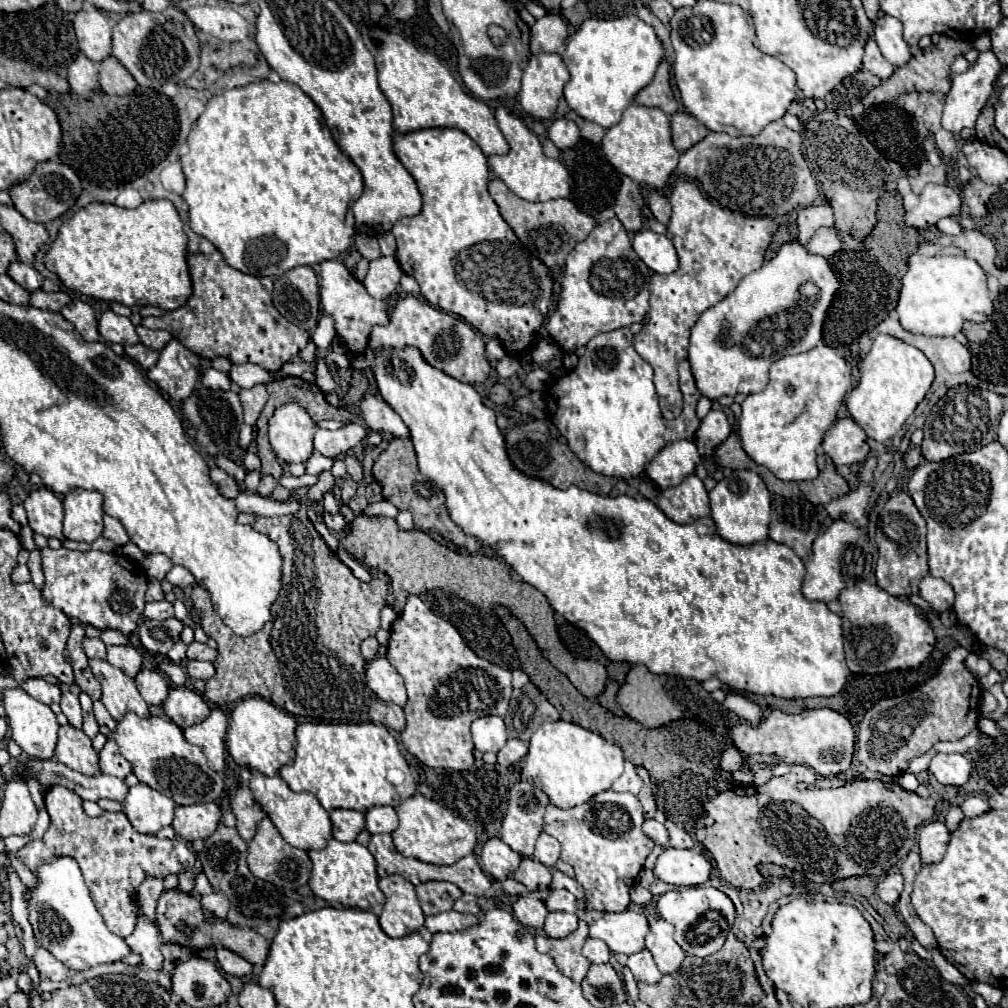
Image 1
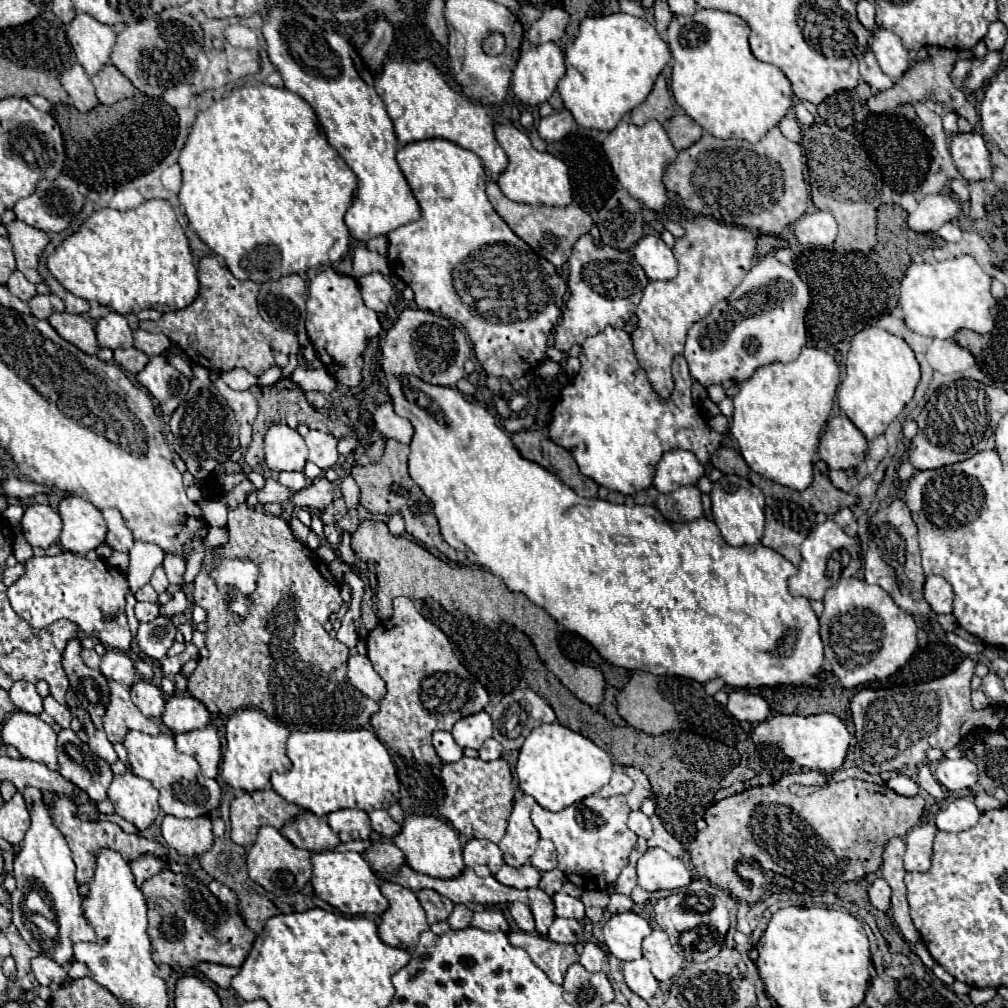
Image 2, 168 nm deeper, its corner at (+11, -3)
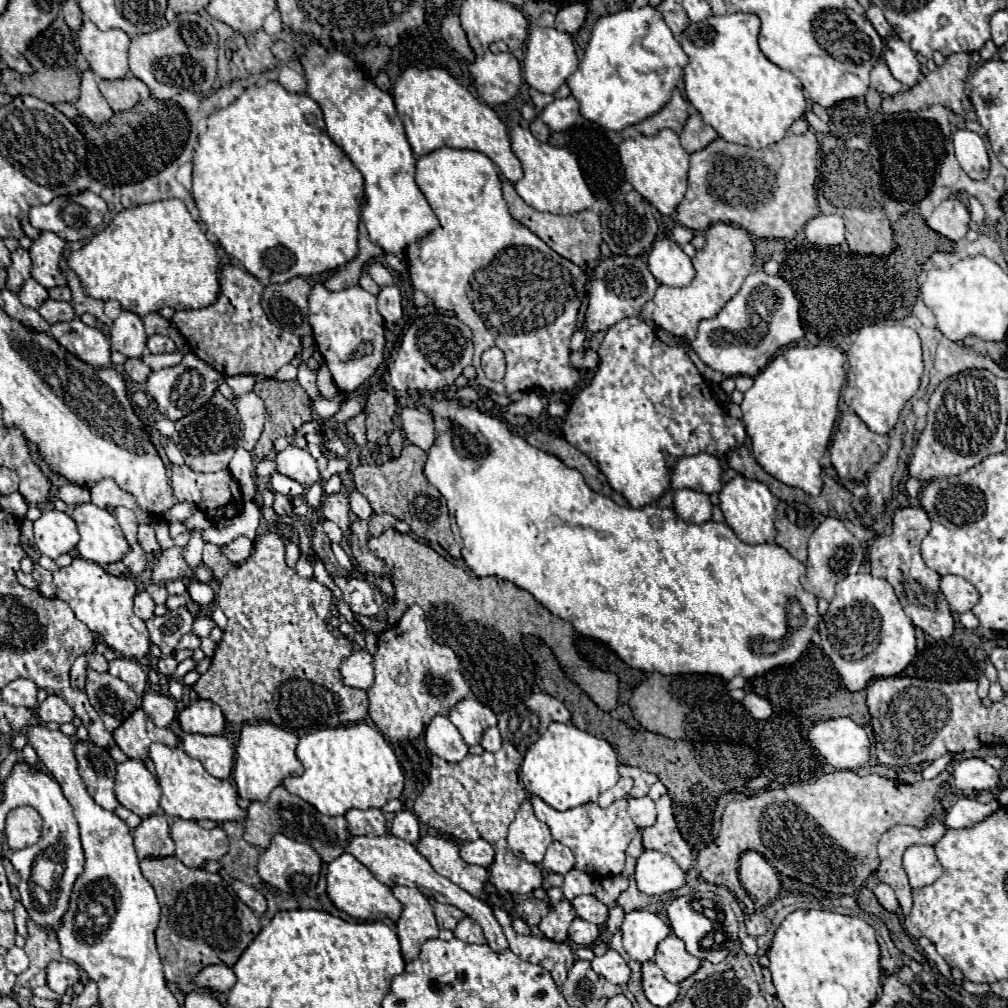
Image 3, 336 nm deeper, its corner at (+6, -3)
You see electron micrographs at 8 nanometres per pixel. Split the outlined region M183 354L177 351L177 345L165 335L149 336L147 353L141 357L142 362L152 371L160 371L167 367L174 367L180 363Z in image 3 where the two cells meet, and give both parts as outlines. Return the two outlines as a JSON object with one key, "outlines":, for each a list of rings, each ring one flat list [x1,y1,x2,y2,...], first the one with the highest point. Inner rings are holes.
{"outlines":[[[153,335,149,336,147,342,147,352,153,354,168,354,175,353,177,350,177,345,170,337,165,335]],[[176,350,175,353,162,353,162,354,153,354,147,352,145,356,141,357,142,362,145,365,148,365,152,371,160,371,167,367,174,367,174,365,180,363,183,354]]]}

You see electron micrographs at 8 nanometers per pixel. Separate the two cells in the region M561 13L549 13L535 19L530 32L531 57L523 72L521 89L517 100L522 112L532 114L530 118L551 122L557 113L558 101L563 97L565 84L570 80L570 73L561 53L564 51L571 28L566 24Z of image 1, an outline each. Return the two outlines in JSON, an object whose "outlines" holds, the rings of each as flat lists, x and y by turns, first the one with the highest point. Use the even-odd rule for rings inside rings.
{"outlines":[[[560,12,535,19,530,32,531,55,562,53,571,32,566,23]],[[561,53,531,55,521,79,517,100,530,118,551,122,557,113,570,73]]]}

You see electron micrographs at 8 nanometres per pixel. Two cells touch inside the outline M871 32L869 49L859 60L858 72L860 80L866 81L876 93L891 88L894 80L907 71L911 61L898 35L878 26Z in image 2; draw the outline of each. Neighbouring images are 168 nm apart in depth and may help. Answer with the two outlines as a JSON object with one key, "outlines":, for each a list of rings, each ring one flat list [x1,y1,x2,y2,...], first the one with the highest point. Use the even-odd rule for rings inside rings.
{"outlines":[[[876,26,871,32,868,48,875,54,879,67,891,80,900,79,911,65,908,49,903,47,898,35,889,29]],[[869,49,864,52,864,57,859,60,858,72,860,80,866,81,872,87,874,93,891,88,894,84,894,80,891,80,887,74,883,73,876,61,875,54]]]}

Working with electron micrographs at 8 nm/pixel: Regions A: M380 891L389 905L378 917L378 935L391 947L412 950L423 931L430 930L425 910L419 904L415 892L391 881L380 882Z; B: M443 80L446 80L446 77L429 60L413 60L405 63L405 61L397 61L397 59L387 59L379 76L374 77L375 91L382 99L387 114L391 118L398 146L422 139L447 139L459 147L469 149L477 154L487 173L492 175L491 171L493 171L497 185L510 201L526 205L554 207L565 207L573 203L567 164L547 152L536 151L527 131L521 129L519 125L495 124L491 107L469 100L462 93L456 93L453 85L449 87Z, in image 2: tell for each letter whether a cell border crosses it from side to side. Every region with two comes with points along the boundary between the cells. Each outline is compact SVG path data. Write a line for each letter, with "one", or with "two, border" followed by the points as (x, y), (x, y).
A: one
B: two, border (494, 123), (493, 134), (507, 158), (506, 166), (495, 177)

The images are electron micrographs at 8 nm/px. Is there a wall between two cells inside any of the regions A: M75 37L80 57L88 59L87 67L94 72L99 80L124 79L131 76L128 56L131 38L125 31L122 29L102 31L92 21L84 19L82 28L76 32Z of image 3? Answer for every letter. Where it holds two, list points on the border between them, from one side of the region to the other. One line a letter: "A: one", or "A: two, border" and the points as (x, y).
A: one

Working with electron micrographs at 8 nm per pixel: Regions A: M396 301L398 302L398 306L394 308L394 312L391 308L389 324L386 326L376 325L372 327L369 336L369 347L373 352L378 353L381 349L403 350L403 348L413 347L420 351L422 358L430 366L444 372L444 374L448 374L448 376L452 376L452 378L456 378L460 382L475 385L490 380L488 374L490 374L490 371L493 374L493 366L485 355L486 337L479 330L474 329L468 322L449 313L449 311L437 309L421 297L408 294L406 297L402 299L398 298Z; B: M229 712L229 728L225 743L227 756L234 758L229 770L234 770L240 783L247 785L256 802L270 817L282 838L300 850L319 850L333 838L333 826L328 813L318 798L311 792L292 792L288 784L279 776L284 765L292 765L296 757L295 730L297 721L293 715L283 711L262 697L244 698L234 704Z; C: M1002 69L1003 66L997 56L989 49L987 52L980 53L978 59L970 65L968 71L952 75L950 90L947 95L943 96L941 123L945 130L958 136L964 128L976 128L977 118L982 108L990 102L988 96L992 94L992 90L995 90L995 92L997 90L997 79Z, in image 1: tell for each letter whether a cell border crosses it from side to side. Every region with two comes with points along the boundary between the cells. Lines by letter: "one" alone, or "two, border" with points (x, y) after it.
A: one
B: two, border (232, 764), (259, 771), (266, 775), (278, 775)
C: one

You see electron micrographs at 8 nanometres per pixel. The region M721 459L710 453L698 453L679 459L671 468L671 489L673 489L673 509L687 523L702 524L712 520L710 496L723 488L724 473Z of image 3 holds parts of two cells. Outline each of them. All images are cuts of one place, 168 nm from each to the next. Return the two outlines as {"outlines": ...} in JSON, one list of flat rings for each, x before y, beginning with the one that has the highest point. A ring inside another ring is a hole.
{"outlines":[[[698,453,679,459,671,468,671,489,694,489,712,495,723,488,721,459,710,453]],[[694,489,673,490,673,509,687,523,702,524,712,520,710,496]]]}

